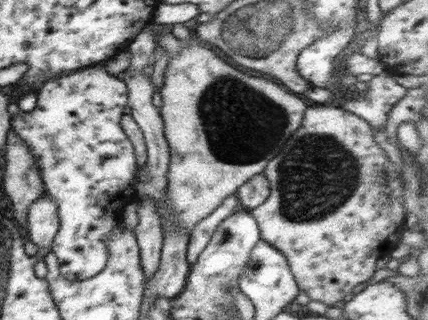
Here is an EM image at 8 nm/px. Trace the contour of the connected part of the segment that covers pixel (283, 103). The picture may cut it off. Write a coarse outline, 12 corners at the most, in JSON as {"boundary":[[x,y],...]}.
{"boundary":[[171,30],[168,225],[190,235],[307,104]]}

